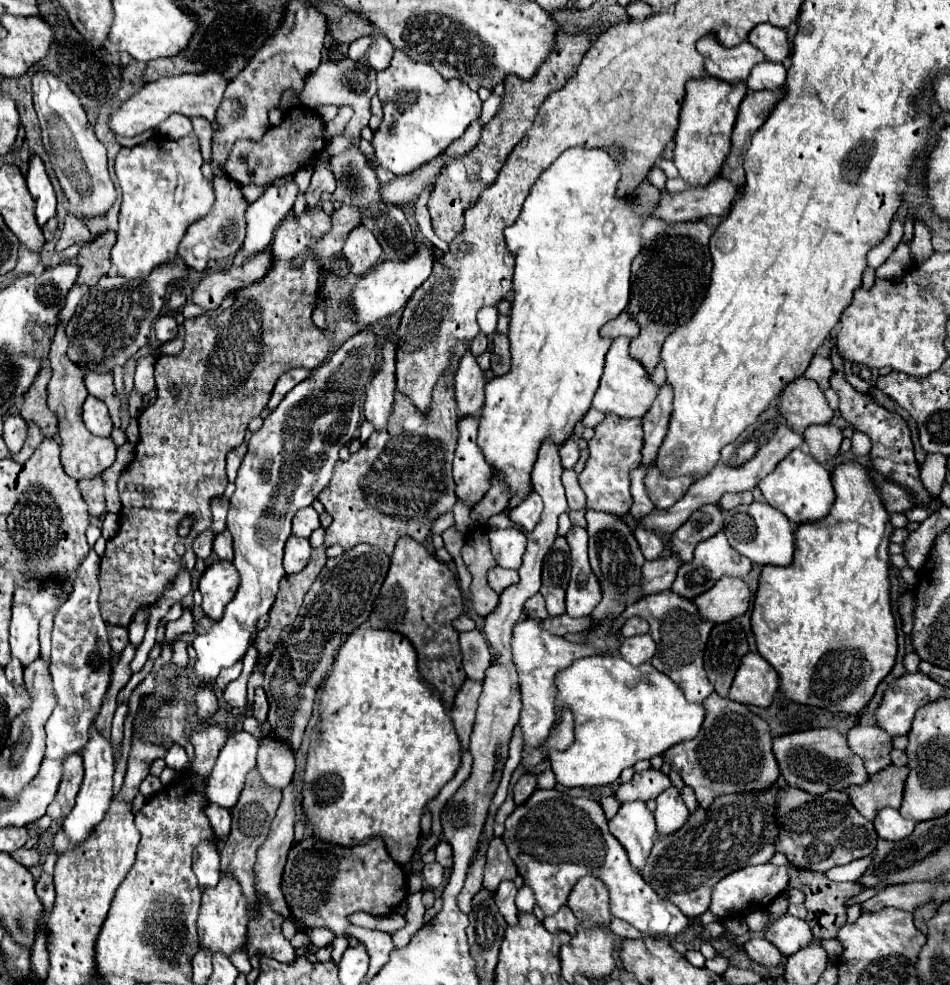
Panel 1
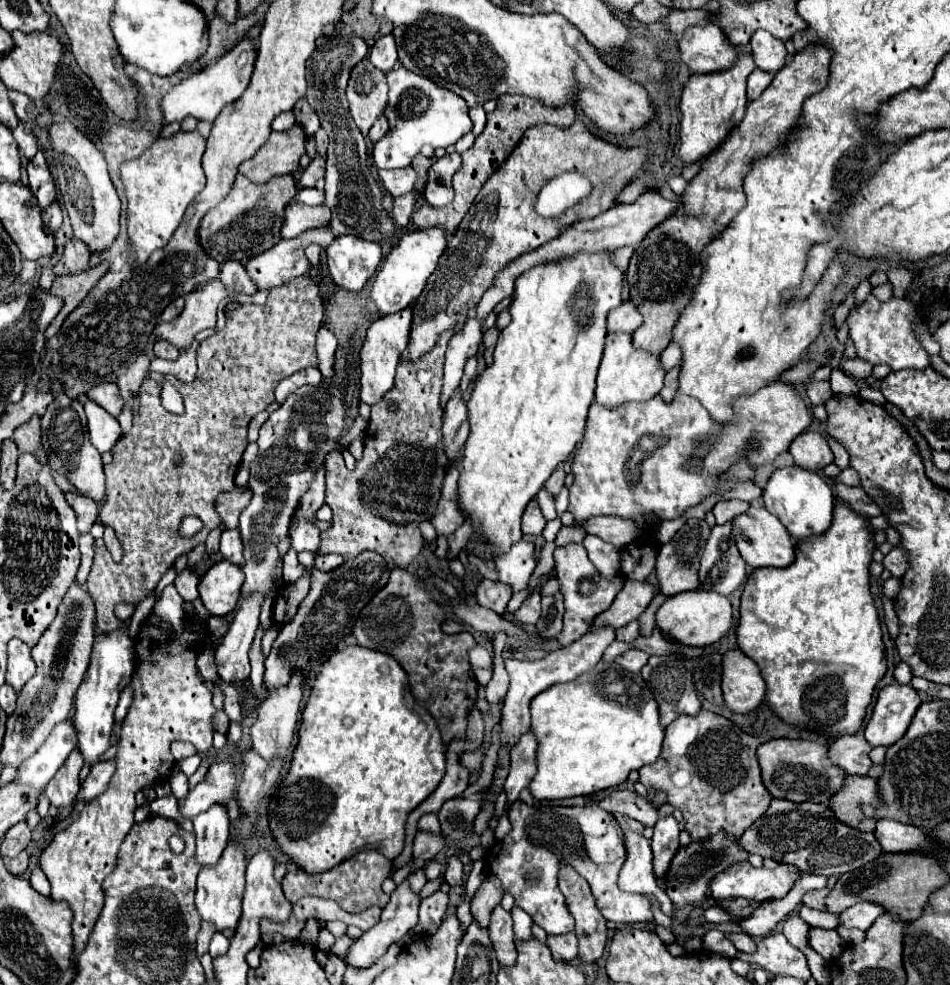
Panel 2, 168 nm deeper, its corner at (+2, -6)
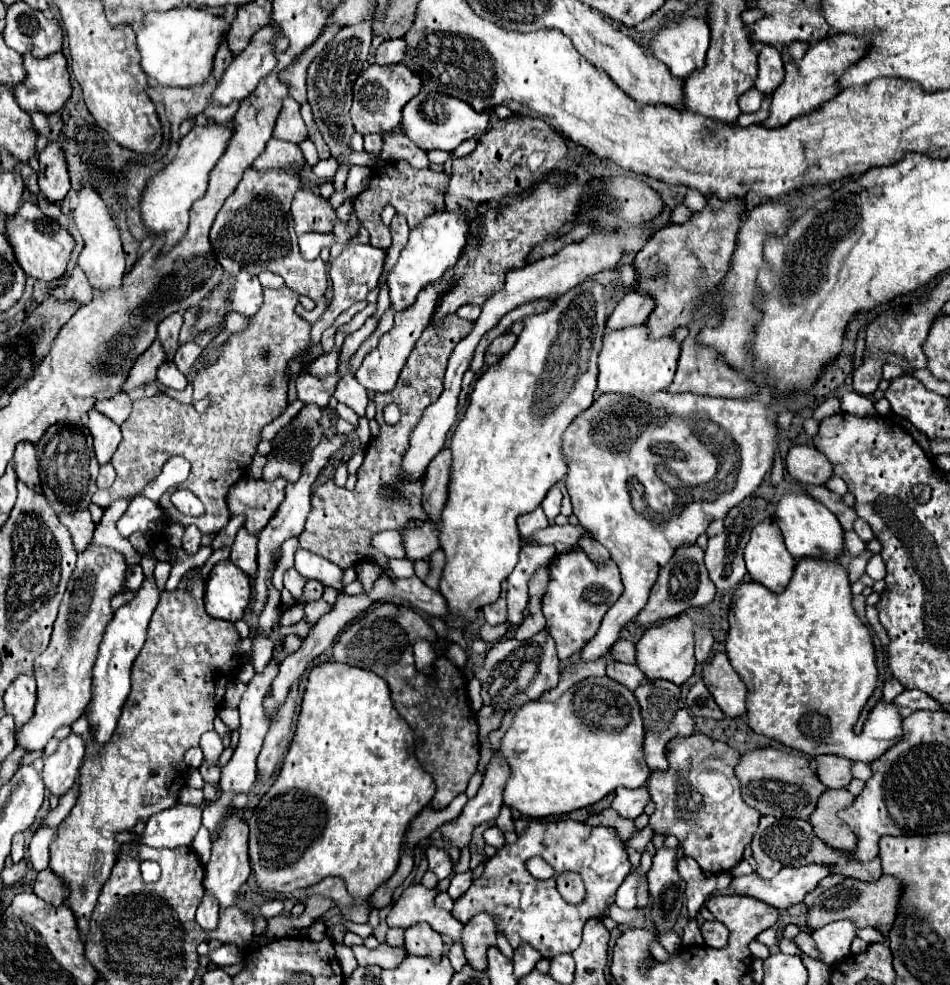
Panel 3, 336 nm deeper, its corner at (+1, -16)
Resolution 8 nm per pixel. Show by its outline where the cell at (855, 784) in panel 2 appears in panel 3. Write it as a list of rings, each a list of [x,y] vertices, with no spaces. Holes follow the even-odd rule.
[[[845,788],[839,790],[827,790],[811,814],[809,822],[815,828],[815,834],[825,840],[829,846],[839,848],[839,850],[853,850],[857,844],[857,836],[851,832],[847,824],[839,820],[839,810],[847,808],[853,802],[853,794]]]

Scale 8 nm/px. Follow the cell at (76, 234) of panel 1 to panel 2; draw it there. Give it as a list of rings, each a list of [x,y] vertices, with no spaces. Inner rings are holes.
[[[70,240],[64,248],[64,254],[60,258],[60,262],[56,264],[54,272],[56,276],[66,276],[66,274],[78,274],[78,272],[86,272],[90,260],[90,252],[86,250],[86,244],[80,240]]]

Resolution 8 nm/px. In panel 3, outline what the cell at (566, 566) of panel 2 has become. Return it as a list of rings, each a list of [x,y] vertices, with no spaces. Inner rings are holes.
[[[573,550],[559,554],[549,564],[549,588],[543,596],[543,614],[551,636],[557,642],[559,660],[567,660],[581,652],[581,648],[595,636],[599,630],[603,614],[617,602],[623,594],[623,584],[615,562],[595,566],[585,552]]]

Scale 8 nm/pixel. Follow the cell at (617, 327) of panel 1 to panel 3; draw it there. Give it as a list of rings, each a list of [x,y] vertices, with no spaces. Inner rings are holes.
[[[631,290],[621,298],[617,308],[609,316],[607,330],[621,330],[621,328],[629,328],[629,326],[641,326],[641,324],[645,324],[647,316],[653,308],[655,308],[653,298],[641,296],[635,290]]]

